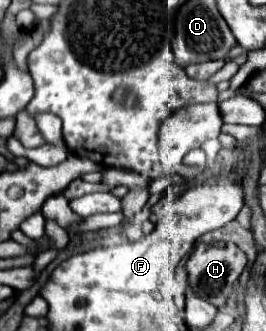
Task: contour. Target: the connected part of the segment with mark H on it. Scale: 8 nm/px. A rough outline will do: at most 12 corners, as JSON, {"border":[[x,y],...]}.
{"border":[[236,244],[200,246],[188,262],[192,290],[222,306],[246,268]]}

